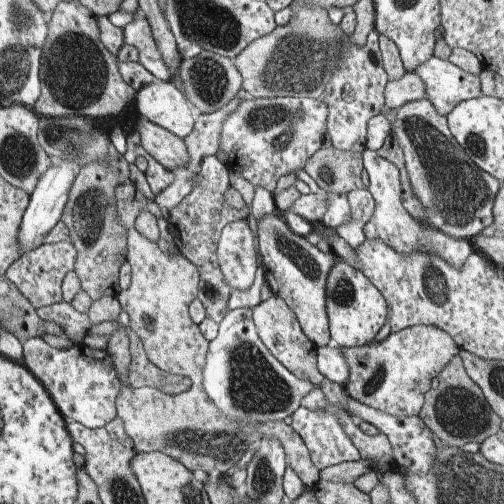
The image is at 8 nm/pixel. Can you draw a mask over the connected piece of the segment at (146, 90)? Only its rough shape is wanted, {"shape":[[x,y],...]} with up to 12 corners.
{"shape":[[171,80],[143,86],[140,116],[182,139],[194,106]]}

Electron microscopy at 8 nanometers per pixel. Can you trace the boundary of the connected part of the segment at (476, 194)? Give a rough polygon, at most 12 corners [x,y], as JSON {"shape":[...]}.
{"shape":[[427,97],[398,109],[423,225],[471,242],[493,224],[498,180]]}

